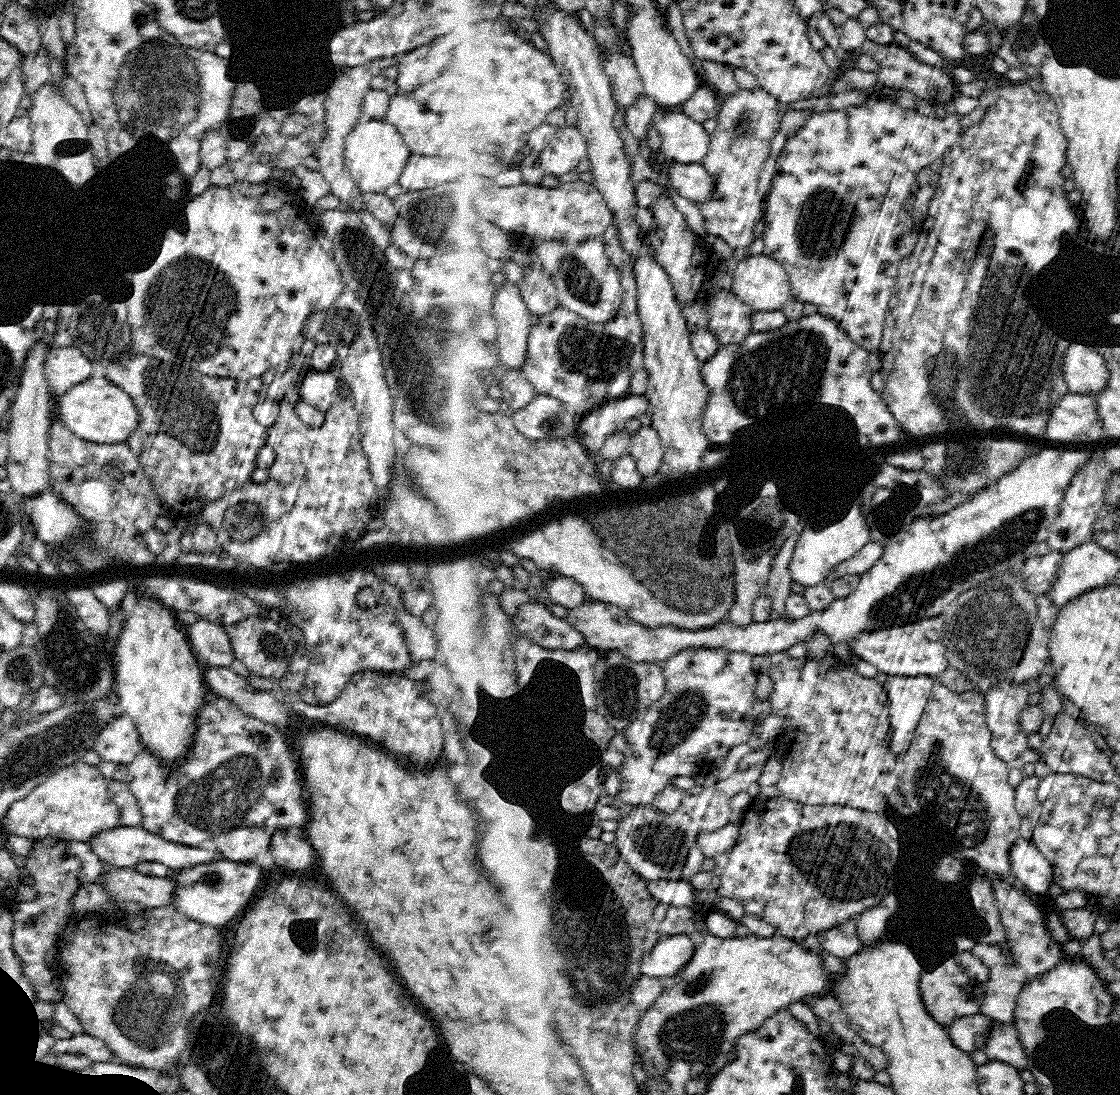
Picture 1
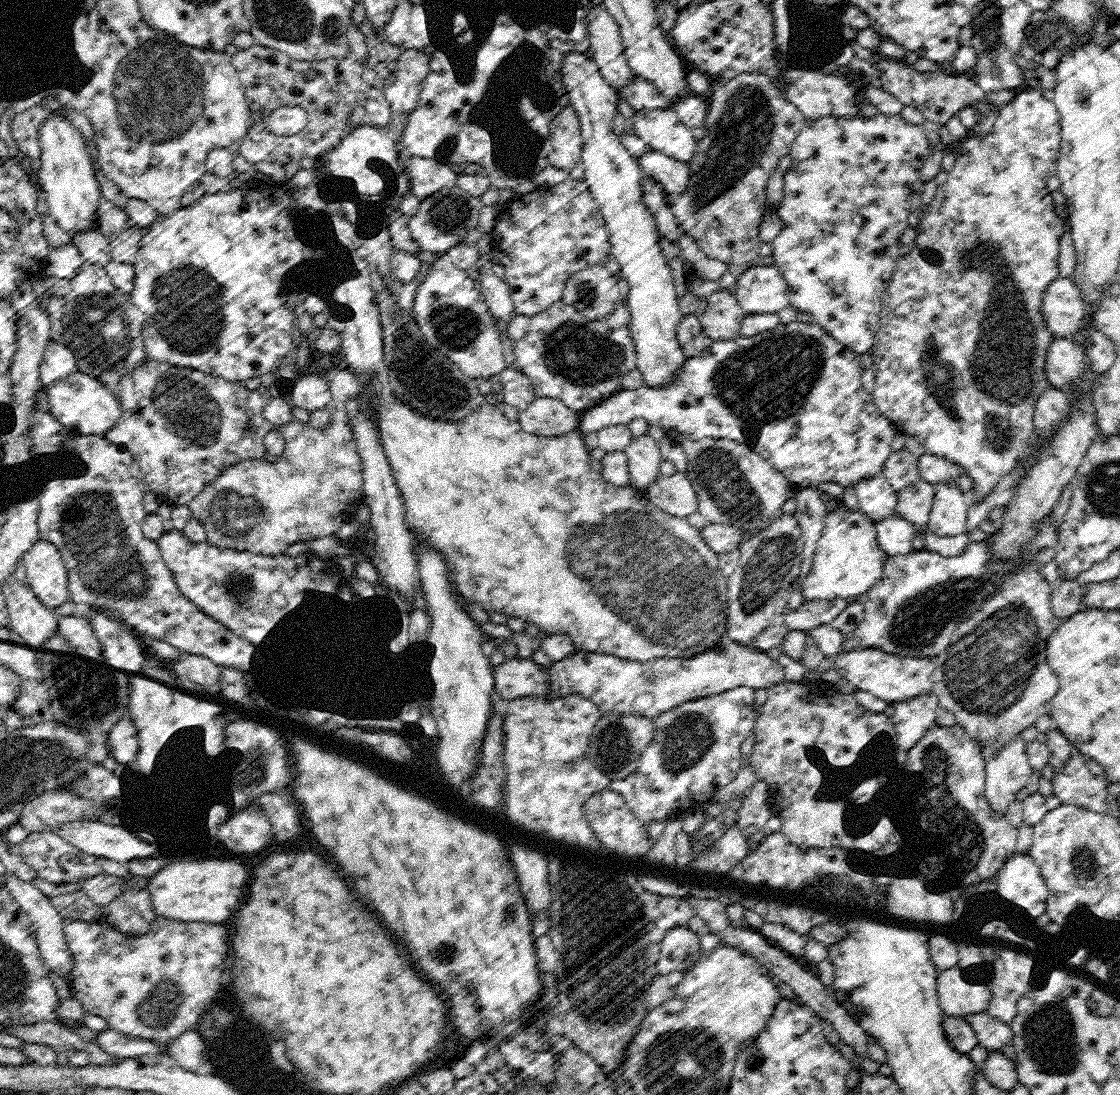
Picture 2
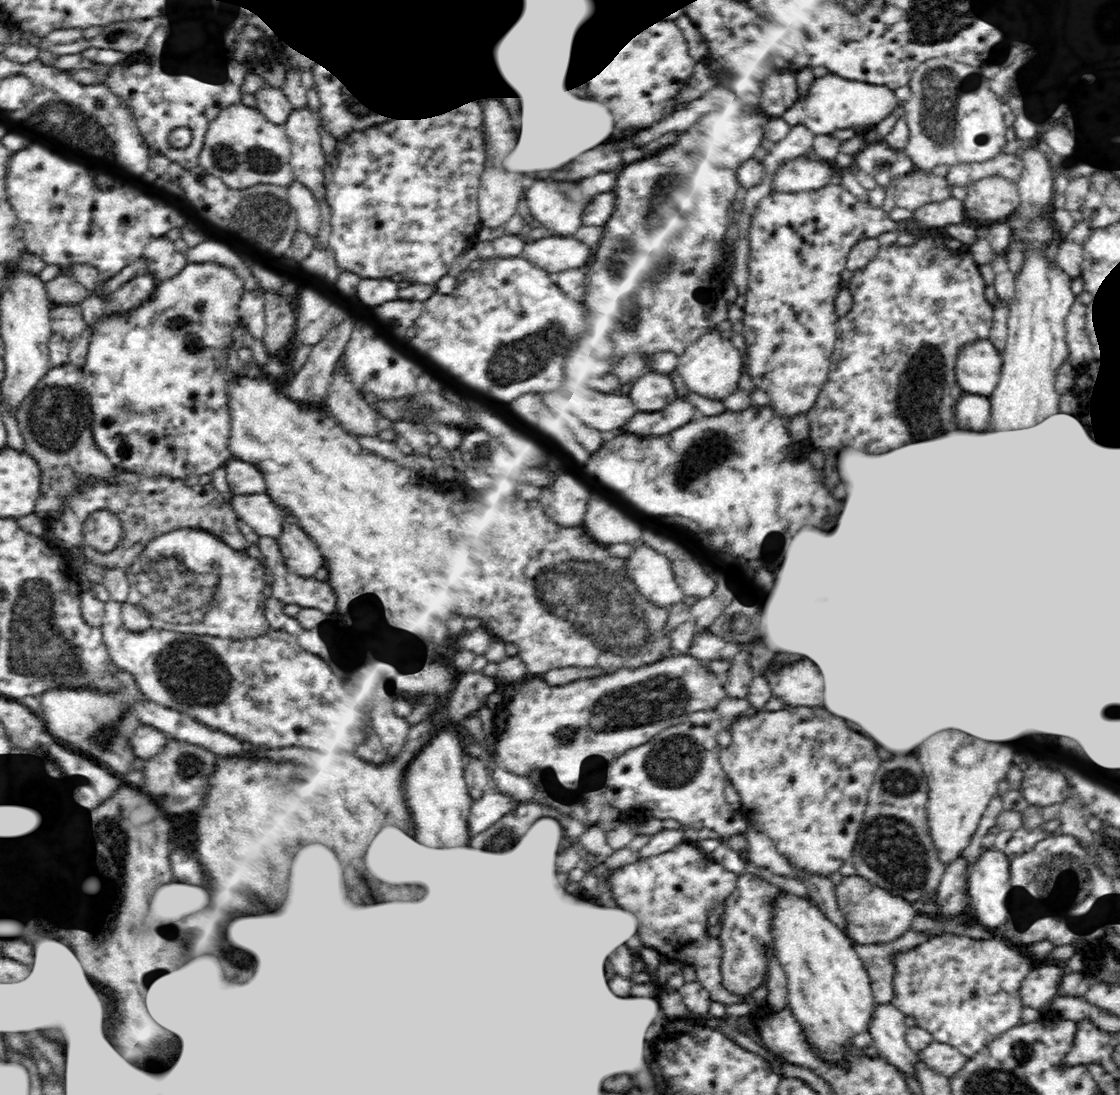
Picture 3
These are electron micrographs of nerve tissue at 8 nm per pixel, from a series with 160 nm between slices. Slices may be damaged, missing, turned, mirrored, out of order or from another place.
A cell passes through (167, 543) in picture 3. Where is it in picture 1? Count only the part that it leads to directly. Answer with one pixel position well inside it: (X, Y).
(320, 490)

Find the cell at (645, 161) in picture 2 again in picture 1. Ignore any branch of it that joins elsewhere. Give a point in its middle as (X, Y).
(693, 181)

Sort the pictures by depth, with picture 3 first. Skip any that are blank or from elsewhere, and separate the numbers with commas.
3, 2, 1

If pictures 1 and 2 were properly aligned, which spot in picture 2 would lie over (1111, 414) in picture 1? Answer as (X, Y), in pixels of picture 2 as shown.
(1107, 409)

